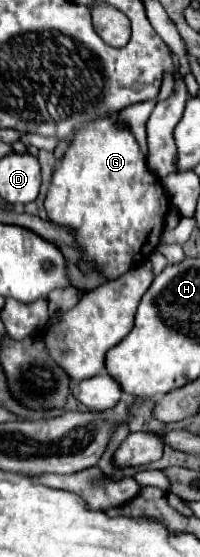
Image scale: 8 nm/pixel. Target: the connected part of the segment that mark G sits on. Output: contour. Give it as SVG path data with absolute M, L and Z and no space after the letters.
M105 115L73 131L71 143L53 171L45 209L51 221L75 229L85 261L97 265L109 279L115 279L155 251L169 199L161 181L149 171L145 153L131 129L117 115Z

